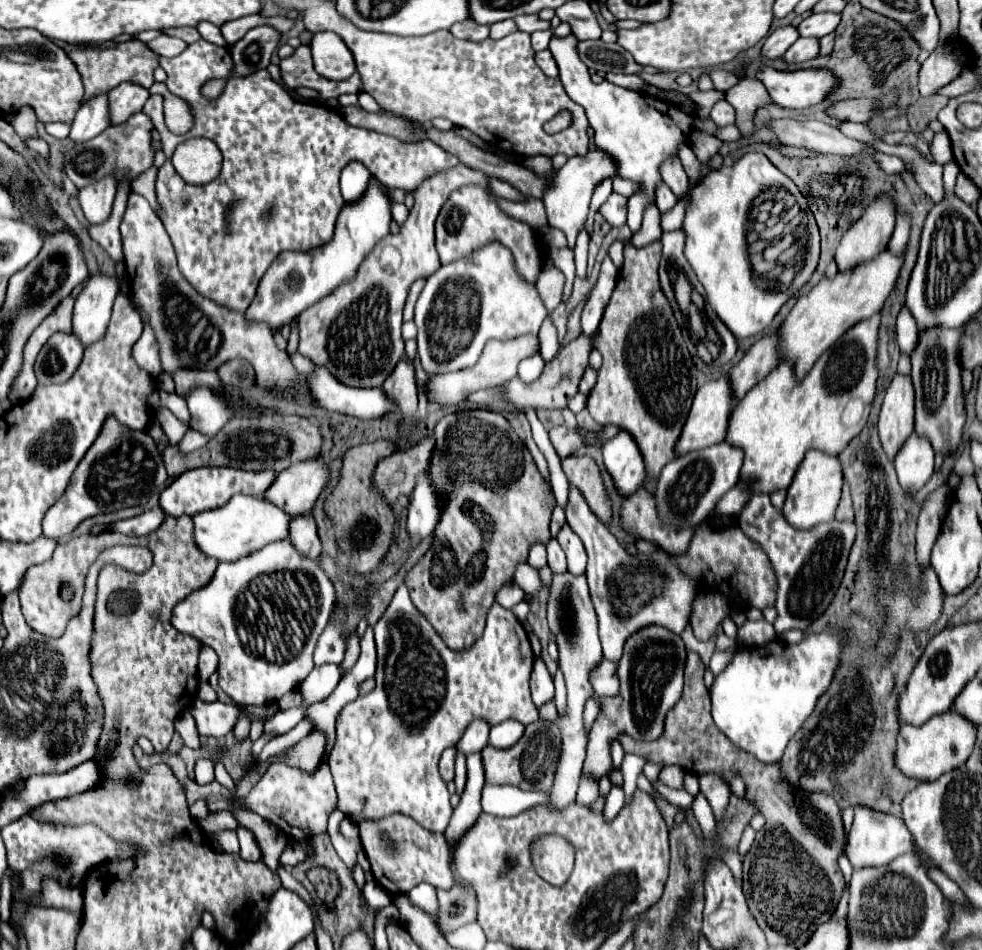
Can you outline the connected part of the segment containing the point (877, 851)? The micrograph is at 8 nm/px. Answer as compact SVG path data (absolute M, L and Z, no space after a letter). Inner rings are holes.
M857 804L855 806L855 818L853 818L853 824L849 830L849 846L847 846L847 858L851 860L851 864L855 868L885 866L901 854L915 854L917 856L913 836L907 830L905 822L893 814L885 814L885 812L867 808L863 804Z

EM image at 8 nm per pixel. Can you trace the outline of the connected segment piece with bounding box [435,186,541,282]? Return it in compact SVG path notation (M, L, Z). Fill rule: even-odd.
M463 186L463 188L457 188L449 196L449 200L445 202L445 206L441 208L441 212L437 216L435 236L437 236L437 252L439 252L439 258L443 260L443 264L449 264L449 262L469 254L471 250L481 248L483 244L487 244L487 240L499 240L513 252L517 272L521 272L525 276L525 280L529 280L529 282L537 280L541 242L537 242L535 232L531 230L529 224L507 216L495 204L495 200L491 200L489 194L485 190L481 190L479 186Z

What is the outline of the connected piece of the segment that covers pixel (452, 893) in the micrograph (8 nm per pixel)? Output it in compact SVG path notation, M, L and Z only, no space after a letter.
M457 880L449 892L437 890L439 896L439 932L455 930L467 922L473 922L477 916L477 898L465 880Z

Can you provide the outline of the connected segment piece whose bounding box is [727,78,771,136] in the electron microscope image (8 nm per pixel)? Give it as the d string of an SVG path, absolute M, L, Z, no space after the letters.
M745 78L727 92L727 102L737 112L737 126L741 134L749 136L753 132L753 118L757 108L771 102L771 98L761 82Z

